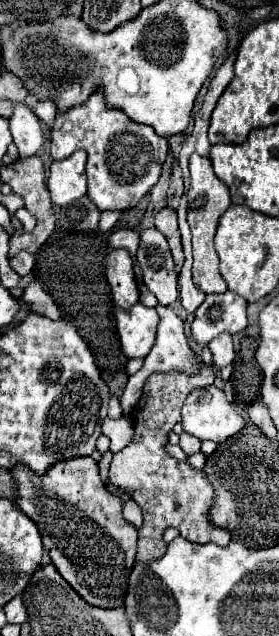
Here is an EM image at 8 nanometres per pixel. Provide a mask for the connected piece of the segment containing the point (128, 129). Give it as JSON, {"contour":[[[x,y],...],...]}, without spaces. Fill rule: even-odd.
{"contour":[[[98,86],[84,104],[60,112],[50,136],[50,152],[54,160],[68,158],[76,150],[84,150],[88,154],[88,198],[100,212],[134,208],[140,198],[158,182],[162,164],[170,152],[168,140],[158,138],[150,126],[132,122],[120,108],[108,108],[102,86]]]}

